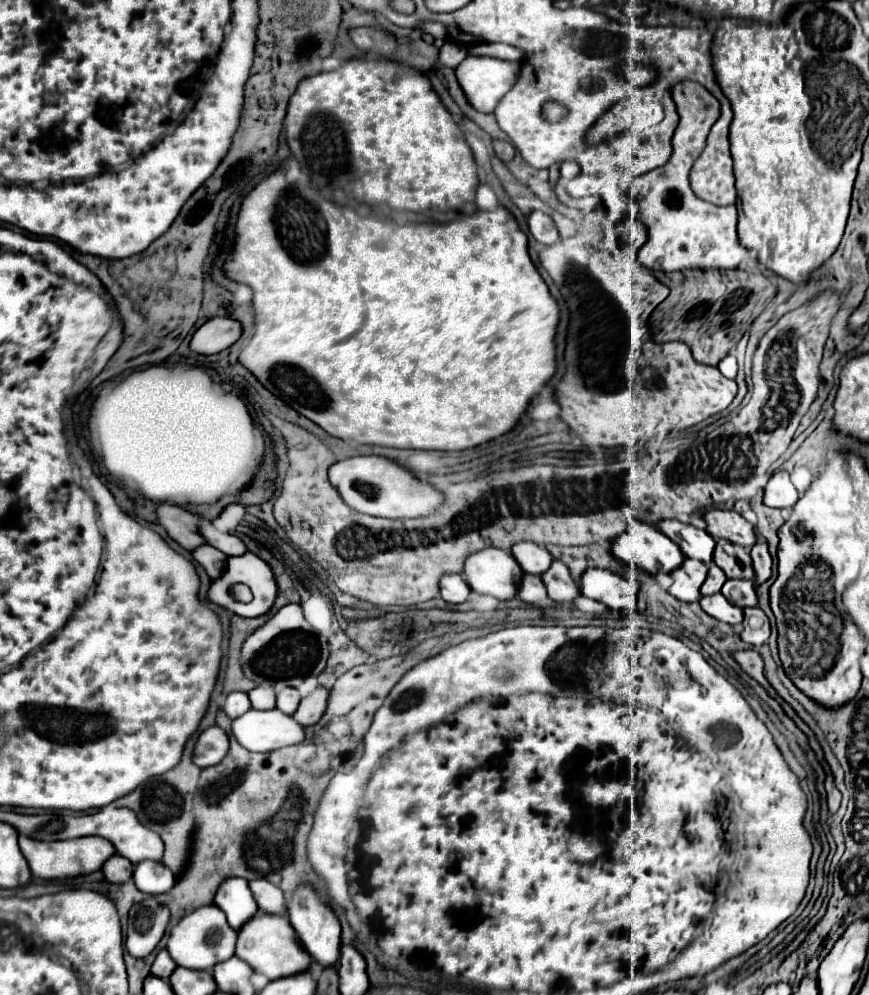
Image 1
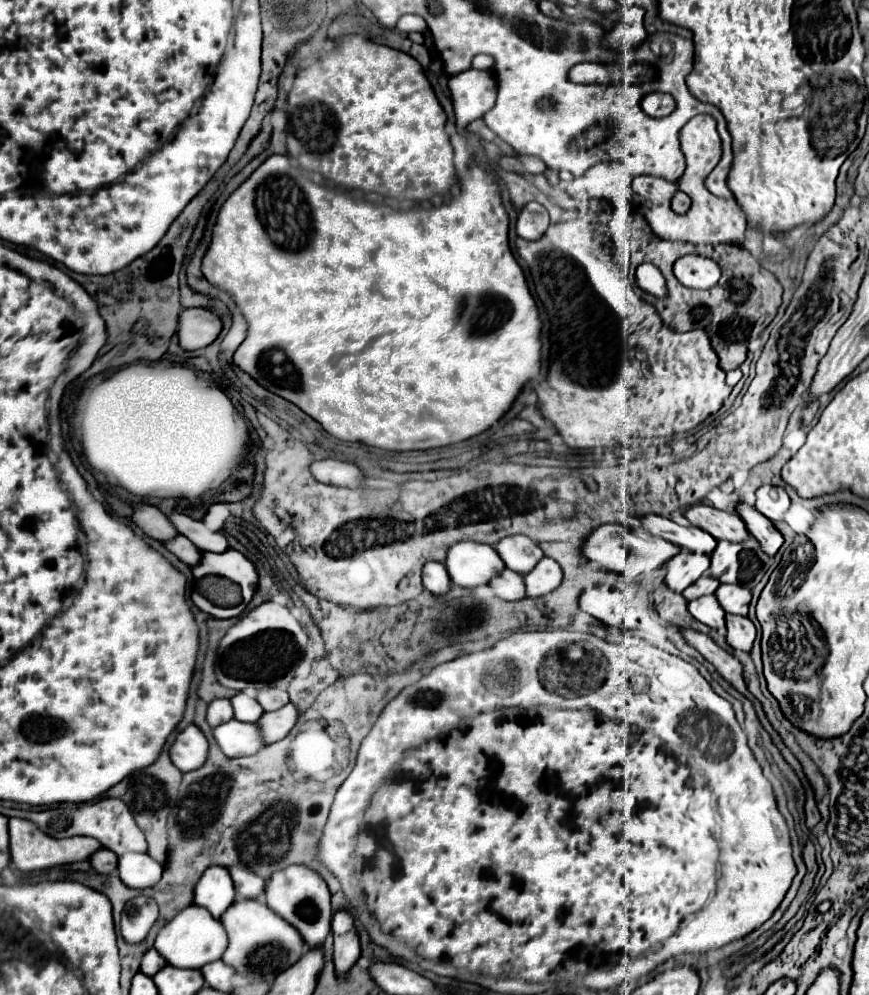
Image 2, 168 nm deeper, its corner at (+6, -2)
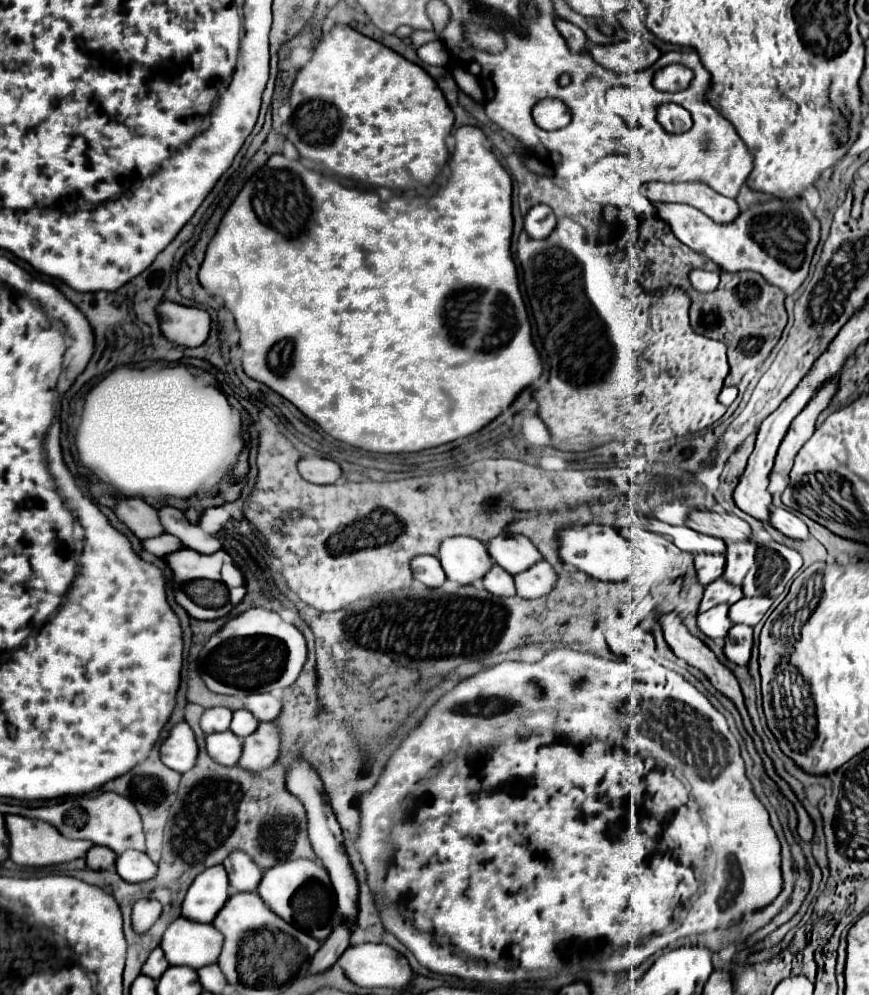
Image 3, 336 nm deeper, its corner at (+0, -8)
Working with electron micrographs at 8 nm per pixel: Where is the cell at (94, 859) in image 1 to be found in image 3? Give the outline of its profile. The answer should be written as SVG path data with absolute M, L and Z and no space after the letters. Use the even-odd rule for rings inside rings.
M5 815L5 825L9 831L9 839L11 839L9 857L15 865L21 865L21 867L51 867L51 865L59 865L59 863L69 863L73 859L85 857L89 847L93 847L93 843L89 843L89 841L65 839L57 829L53 829L45 821L27 819L27 817L19 817L19 815Z

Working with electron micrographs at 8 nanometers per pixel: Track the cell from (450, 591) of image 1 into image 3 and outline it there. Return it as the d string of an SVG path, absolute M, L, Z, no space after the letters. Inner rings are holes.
M419 555L411 561L411 569L413 569L413 577L421 583L425 583L429 589L437 589L445 583L445 571L439 563L437 557L431 555Z

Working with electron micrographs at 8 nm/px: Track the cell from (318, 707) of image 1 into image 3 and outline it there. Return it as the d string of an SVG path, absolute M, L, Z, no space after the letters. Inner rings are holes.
M277 721L261 723L255 733L243 739L243 755L239 767L261 771L271 763L275 763L275 759L279 757L279 743L281 743L279 737L281 731L277 727Z

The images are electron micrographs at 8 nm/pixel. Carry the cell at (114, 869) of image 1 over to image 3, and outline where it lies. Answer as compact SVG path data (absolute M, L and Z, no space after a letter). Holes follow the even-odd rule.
M93 847L93 849L89 849L85 859L87 859L87 865L91 869L103 871L103 869L111 869L113 867L117 855L109 847Z

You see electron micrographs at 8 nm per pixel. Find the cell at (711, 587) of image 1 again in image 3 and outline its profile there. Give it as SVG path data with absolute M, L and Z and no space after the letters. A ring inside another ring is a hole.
M723 577L721 579L715 579L713 583L709 583L709 587L705 587L705 593L703 593L703 599L701 599L701 605L699 605L699 611L707 611L719 603L735 603L743 597L741 593L741 587L737 585L731 585L727 583Z

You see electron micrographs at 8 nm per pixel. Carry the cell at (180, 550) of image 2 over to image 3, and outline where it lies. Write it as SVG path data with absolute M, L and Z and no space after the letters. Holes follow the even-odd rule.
M165 533L165 535L159 535L159 537L155 537L155 539L143 541L143 547L145 547L147 551L151 551L153 555L157 555L157 557L165 557L165 555L171 555L171 553L183 549L183 543L181 543L177 537Z

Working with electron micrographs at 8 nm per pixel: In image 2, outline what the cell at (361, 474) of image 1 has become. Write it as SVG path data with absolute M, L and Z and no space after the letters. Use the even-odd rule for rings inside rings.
M321 459L321 461L313 461L311 463L311 475L327 485L347 485L347 487L359 487L365 485L365 475L363 471L353 465L353 463L345 463L345 461L337 461L337 459Z

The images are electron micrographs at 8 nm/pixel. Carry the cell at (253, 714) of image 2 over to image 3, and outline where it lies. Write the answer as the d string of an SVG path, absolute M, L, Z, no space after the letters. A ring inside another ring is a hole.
M239 709L233 713L233 721L231 721L231 731L239 737L245 737L249 733L253 733L259 727L257 719L253 719L253 715L249 715L249 711Z

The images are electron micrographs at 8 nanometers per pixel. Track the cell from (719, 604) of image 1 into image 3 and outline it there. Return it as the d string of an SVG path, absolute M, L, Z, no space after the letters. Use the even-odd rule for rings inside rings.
M721 603L717 607L711 607L709 611L705 613L699 613L697 615L697 625L699 629L711 637L711 639L719 639L719 637L725 637L727 631L731 629L731 621L727 617L727 611L729 611L729 605Z

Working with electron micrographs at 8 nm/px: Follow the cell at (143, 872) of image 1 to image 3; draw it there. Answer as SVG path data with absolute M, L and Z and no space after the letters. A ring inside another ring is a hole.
M125 851L117 857L115 869L127 883L143 883L157 875L157 865L139 851Z

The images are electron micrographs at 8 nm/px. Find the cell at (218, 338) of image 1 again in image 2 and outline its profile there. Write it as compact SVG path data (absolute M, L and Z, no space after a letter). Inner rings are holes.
M201 307L181 309L177 337L183 349L195 351L207 347L217 339L219 331L221 331L221 319L215 313Z

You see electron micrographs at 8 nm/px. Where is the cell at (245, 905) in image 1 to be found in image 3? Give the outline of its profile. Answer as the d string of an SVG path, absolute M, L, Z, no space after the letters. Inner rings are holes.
M223 865L205 869L189 887L183 901L183 917L199 923L213 923L217 911L229 899L229 879Z

